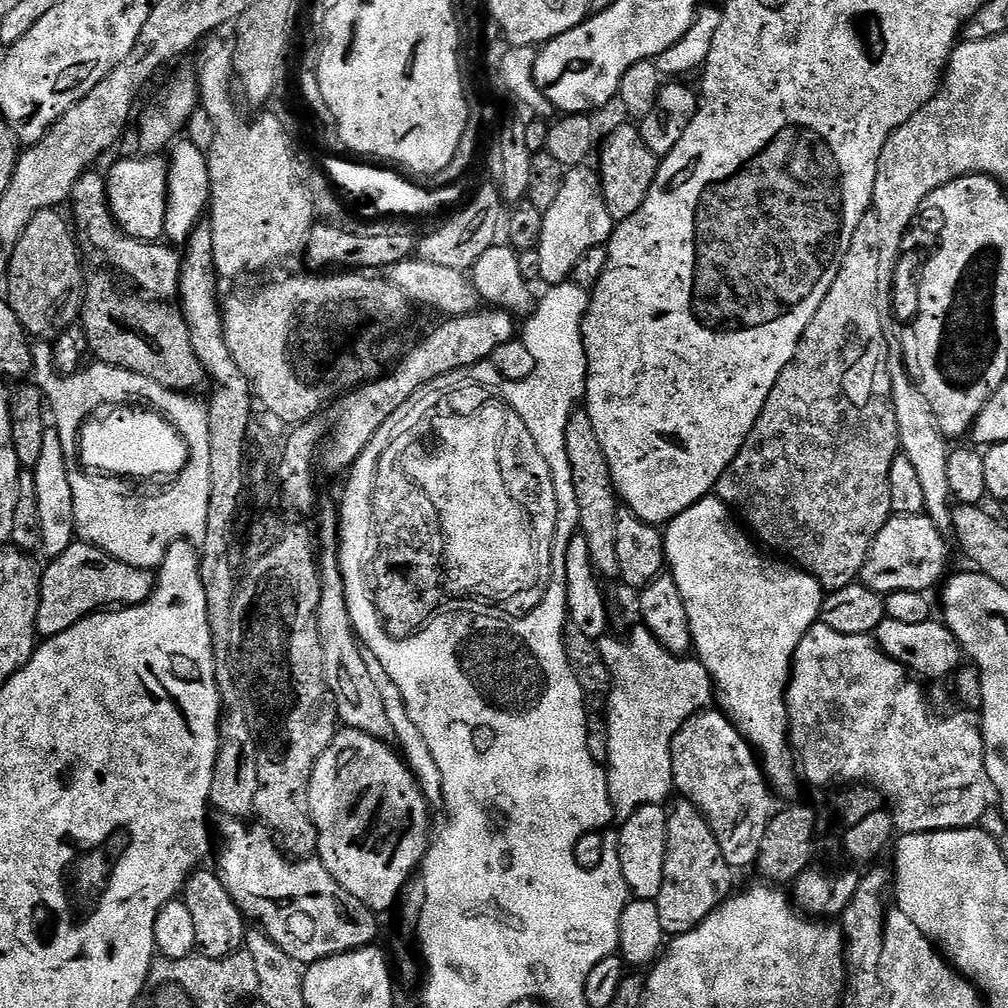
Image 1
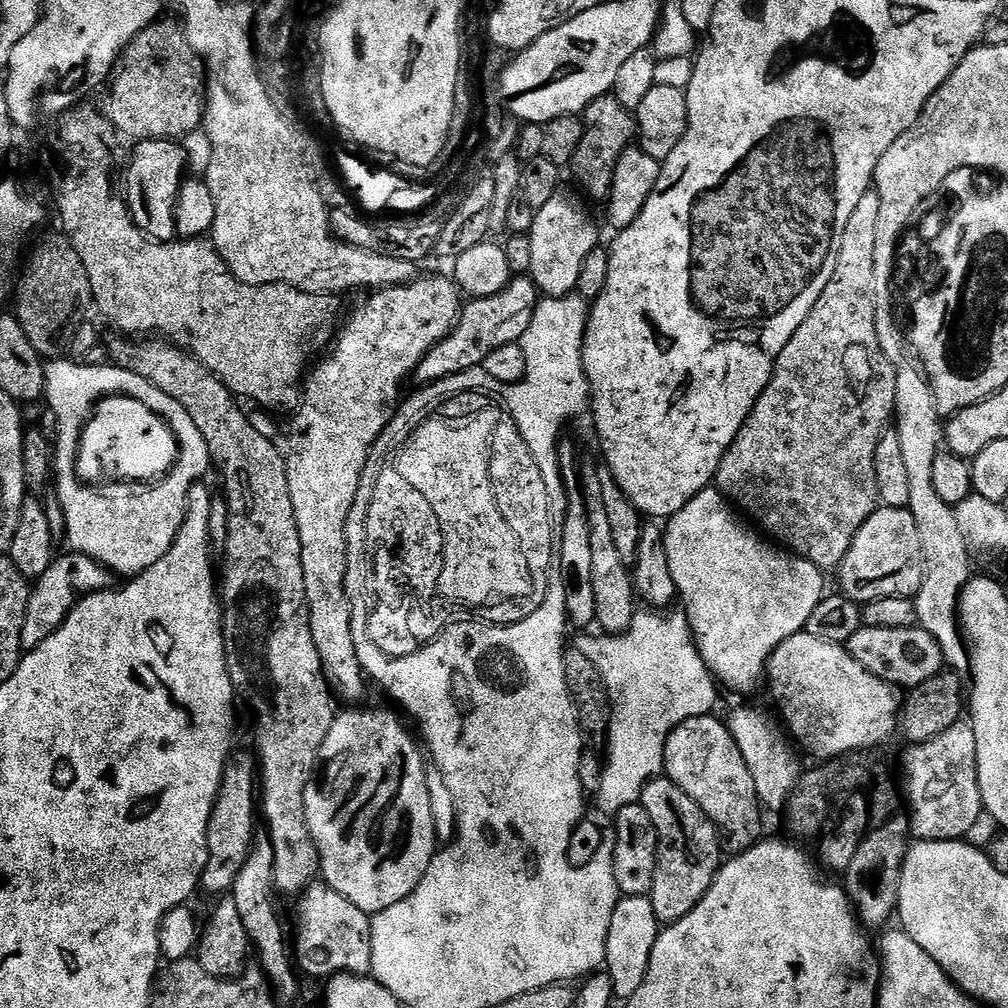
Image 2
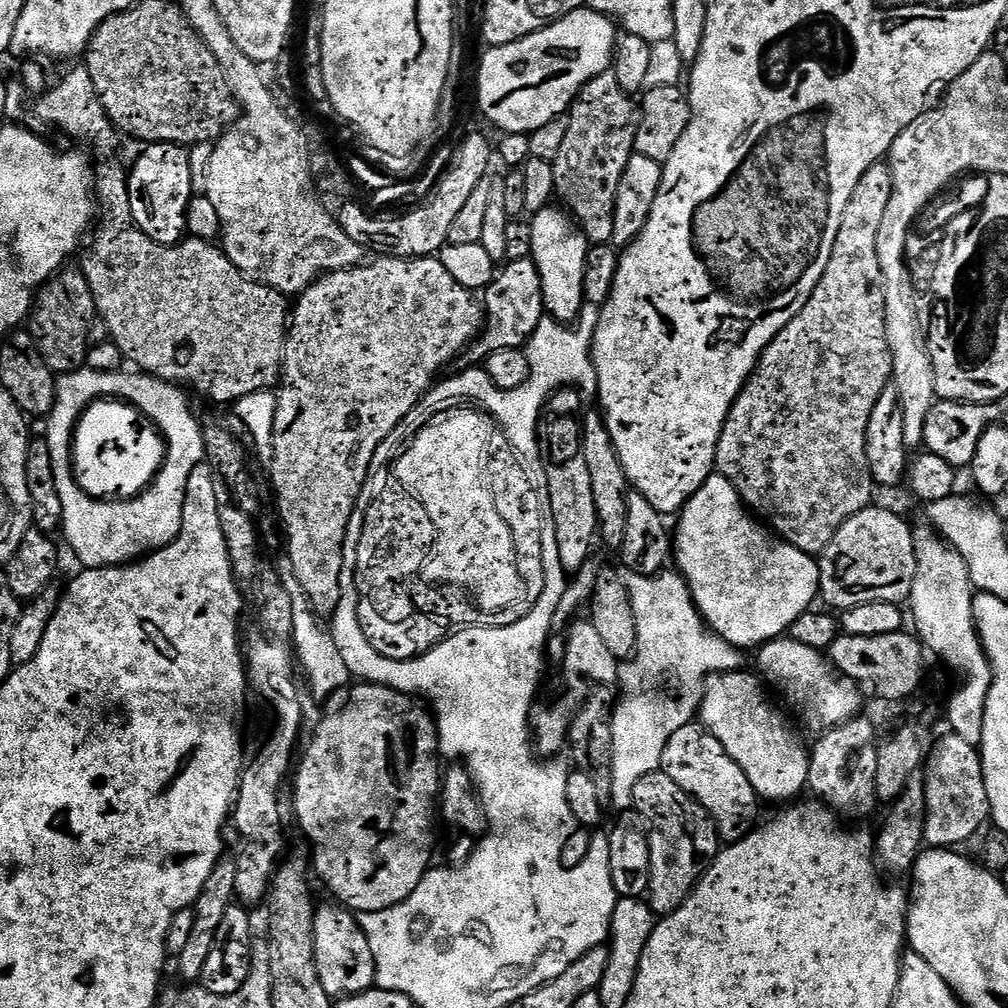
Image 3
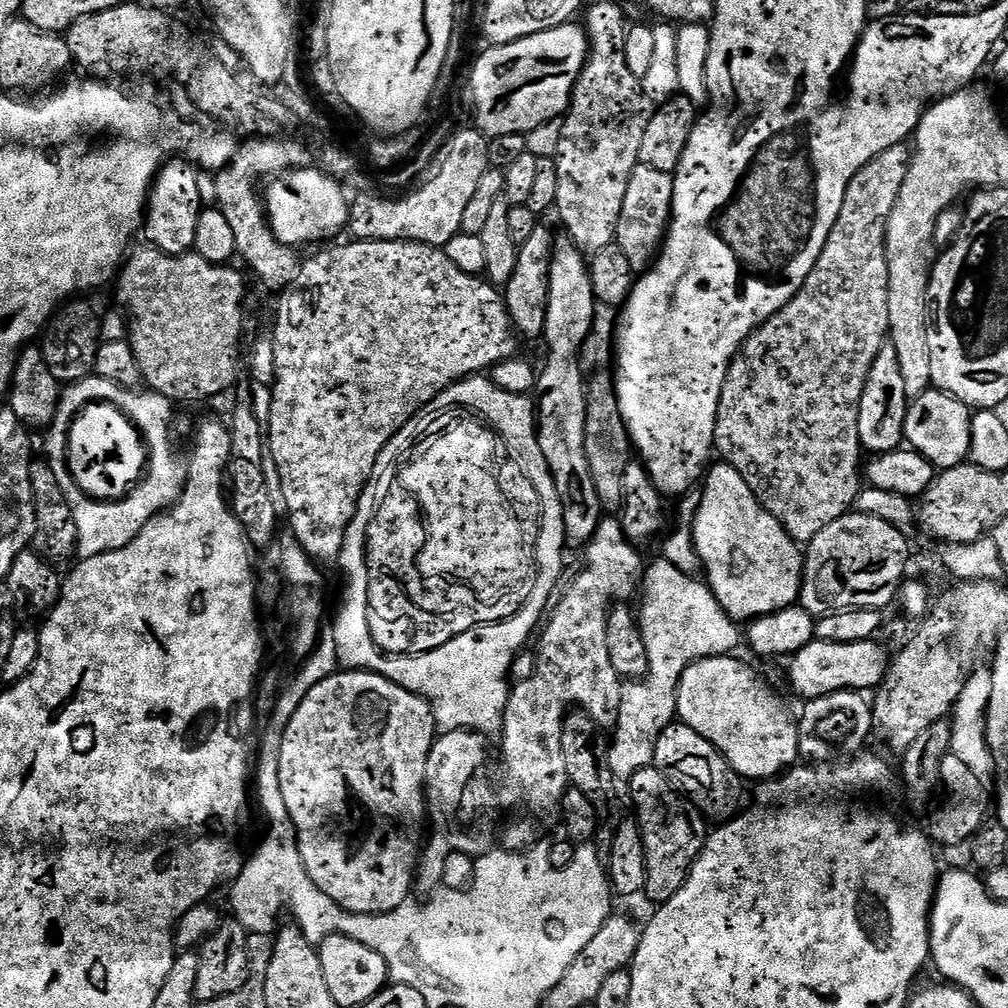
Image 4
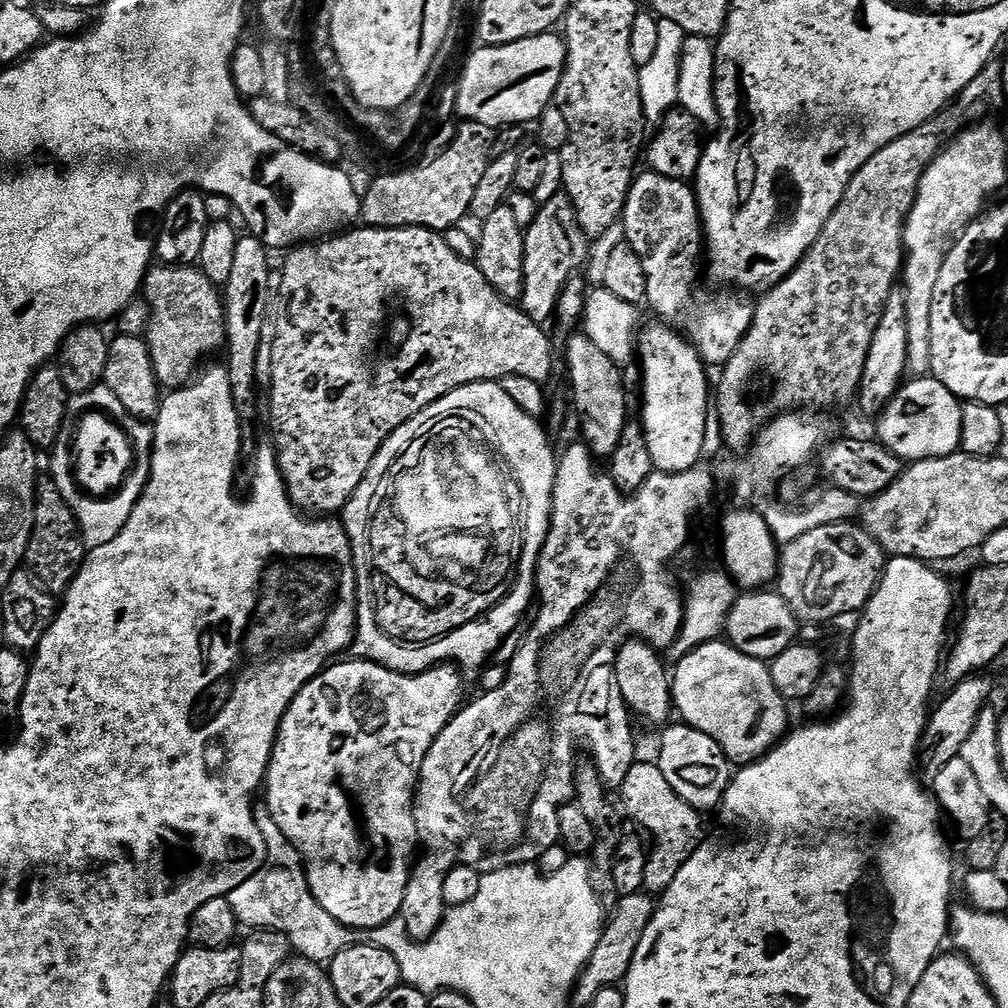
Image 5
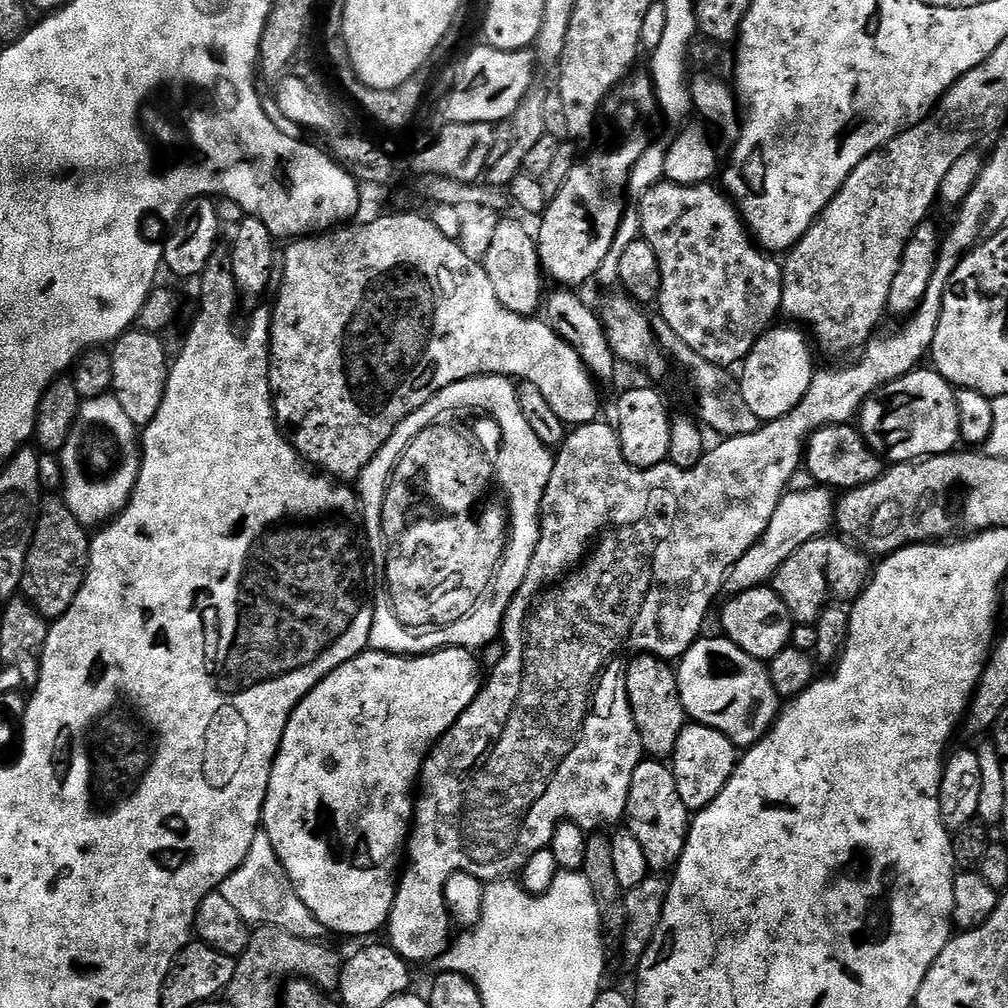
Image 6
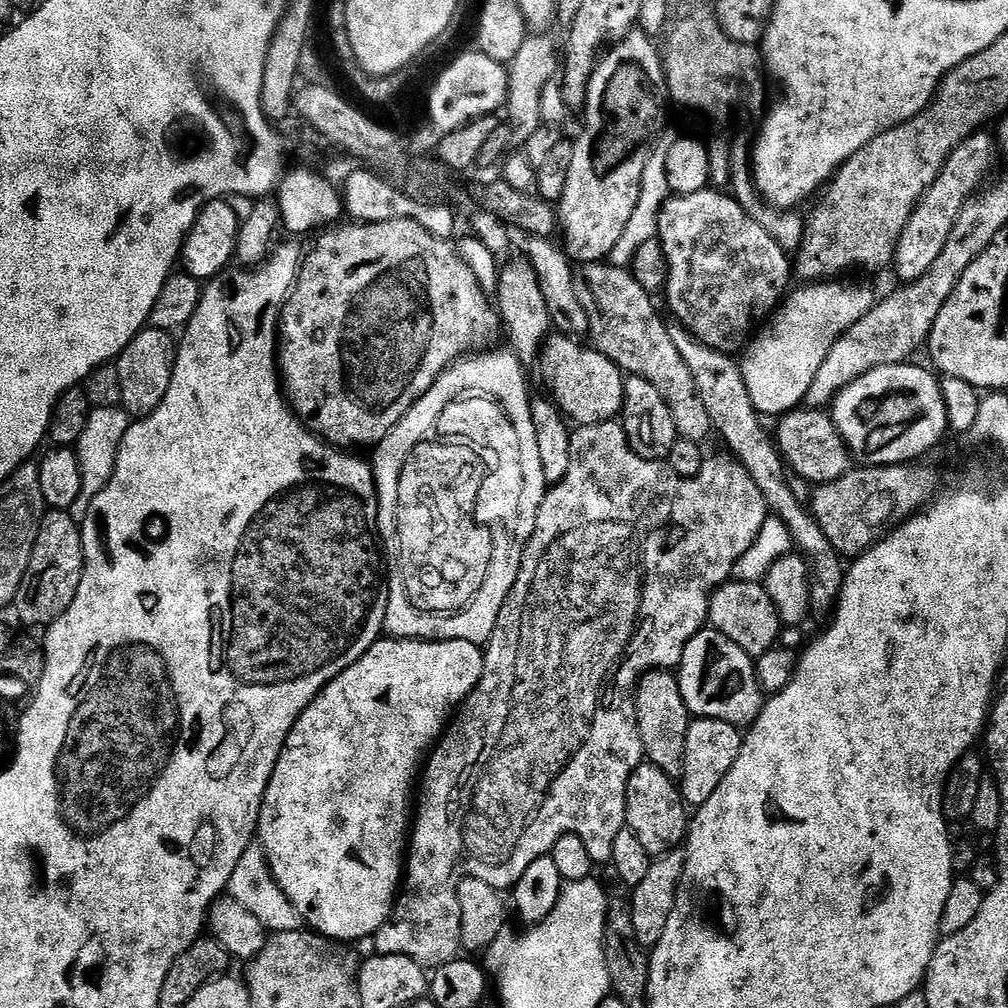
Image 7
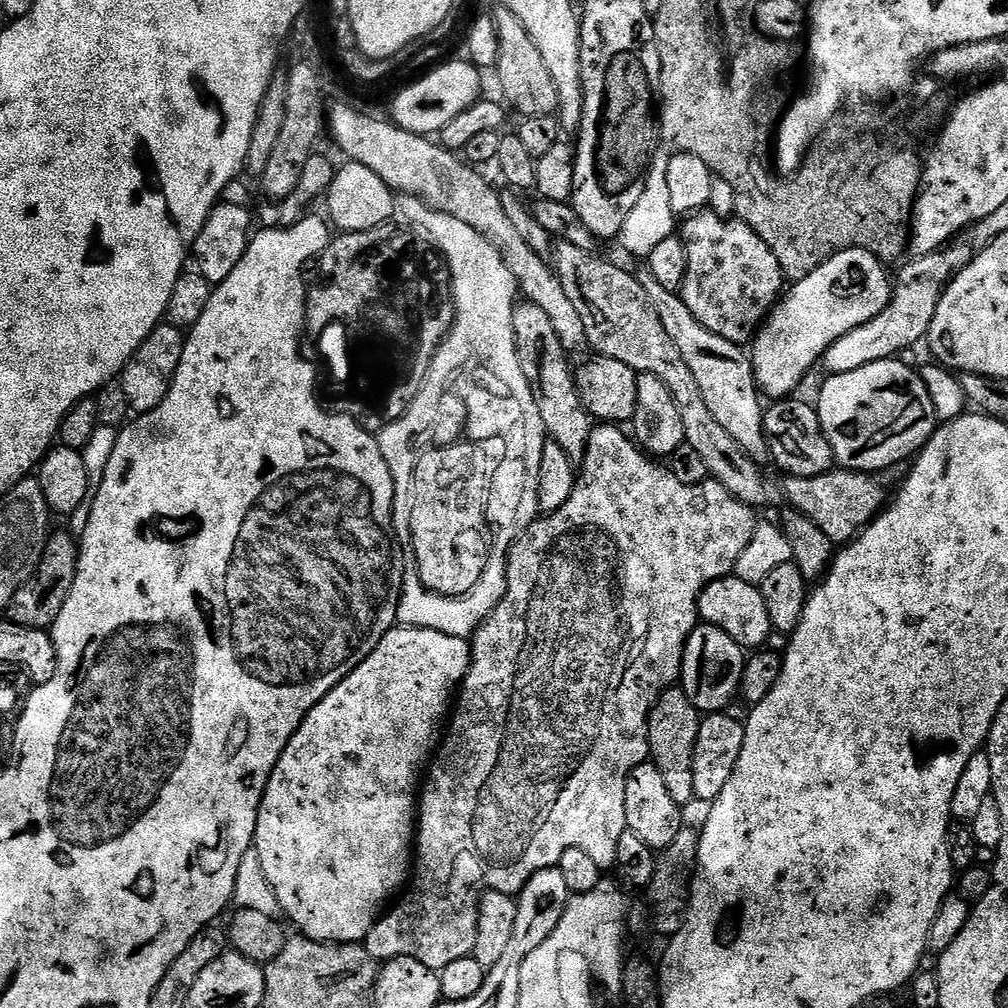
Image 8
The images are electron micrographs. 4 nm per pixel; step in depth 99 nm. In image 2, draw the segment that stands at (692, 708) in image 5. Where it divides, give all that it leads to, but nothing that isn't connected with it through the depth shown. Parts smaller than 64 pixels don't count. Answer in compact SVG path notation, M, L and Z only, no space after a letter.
M736 708L729 716L726 716L726 723L738 750L742 750L742 758L746 758L746 766L750 766L750 778L754 778L754 786L758 790L761 805L767 811L769 808L772 812L783 813L802 773L802 765L800 766L800 760L796 757L797 749L790 743L789 737L782 731L781 725L777 721L776 725L766 713L759 712L756 708Z

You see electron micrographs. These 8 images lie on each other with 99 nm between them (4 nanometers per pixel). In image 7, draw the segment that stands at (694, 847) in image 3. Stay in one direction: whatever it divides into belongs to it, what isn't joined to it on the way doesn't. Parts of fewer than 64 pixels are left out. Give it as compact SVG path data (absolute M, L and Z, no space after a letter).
M642 763L630 774L626 790L627 827L638 834L638 842L653 858L673 852L685 843L690 827L690 812L684 803L677 781L667 776L658 766Z

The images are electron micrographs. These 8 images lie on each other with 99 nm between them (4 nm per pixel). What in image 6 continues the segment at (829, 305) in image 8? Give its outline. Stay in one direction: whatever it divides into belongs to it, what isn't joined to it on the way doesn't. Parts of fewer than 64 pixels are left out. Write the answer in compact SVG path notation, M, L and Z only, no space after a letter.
M790 324L785 325L780 327L779 325L774 326L761 335L759 341L752 347L750 354L740 366L740 370L742 370L740 380L738 376L740 396L750 412L748 414L753 419L763 423L777 420L780 417L784 417L786 413L789 413L805 396L806 390L809 389L810 382L816 373L816 366L814 366L812 360L813 349L809 339L807 342L799 327Z

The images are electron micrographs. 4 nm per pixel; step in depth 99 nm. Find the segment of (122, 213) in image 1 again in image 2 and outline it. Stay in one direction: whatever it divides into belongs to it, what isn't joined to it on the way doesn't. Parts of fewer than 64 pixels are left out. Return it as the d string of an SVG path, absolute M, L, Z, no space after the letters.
M142 140L135 145L132 165L128 168L126 199L132 221L145 237L157 242L172 242L176 235L176 199L185 179L184 152L174 140Z

